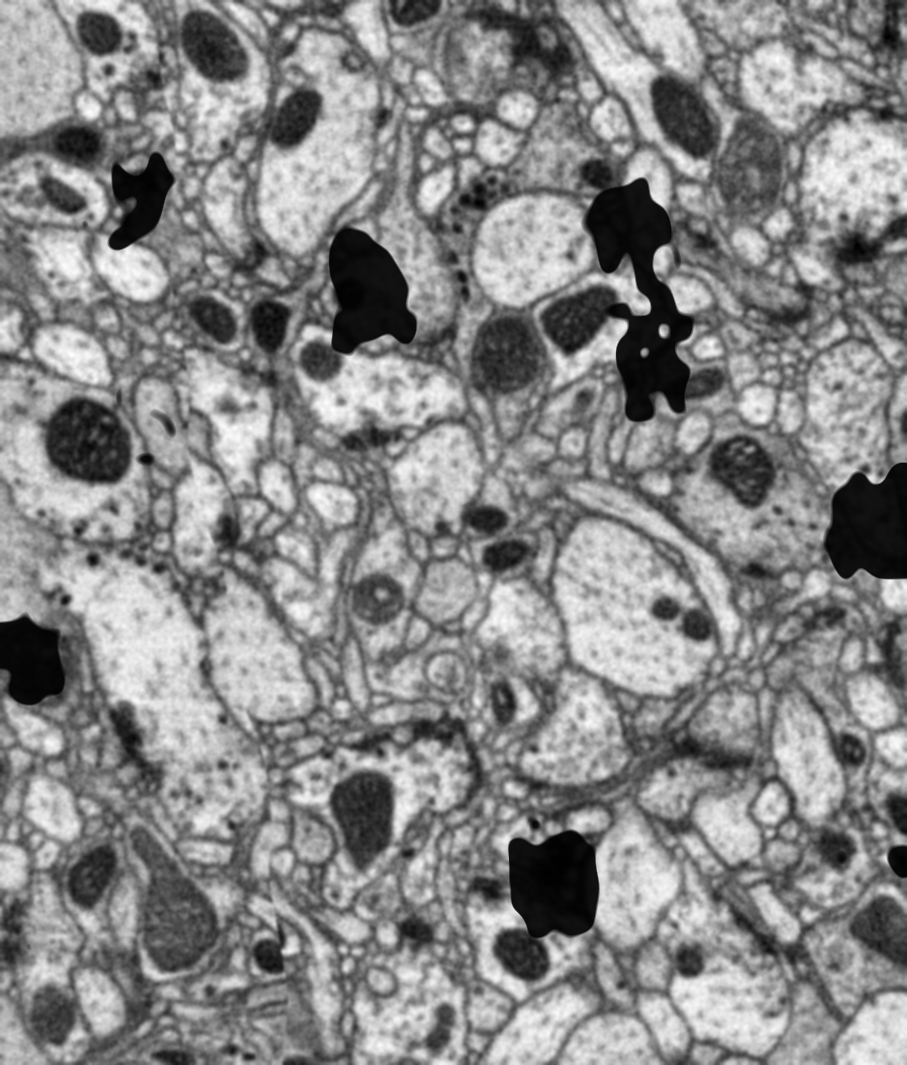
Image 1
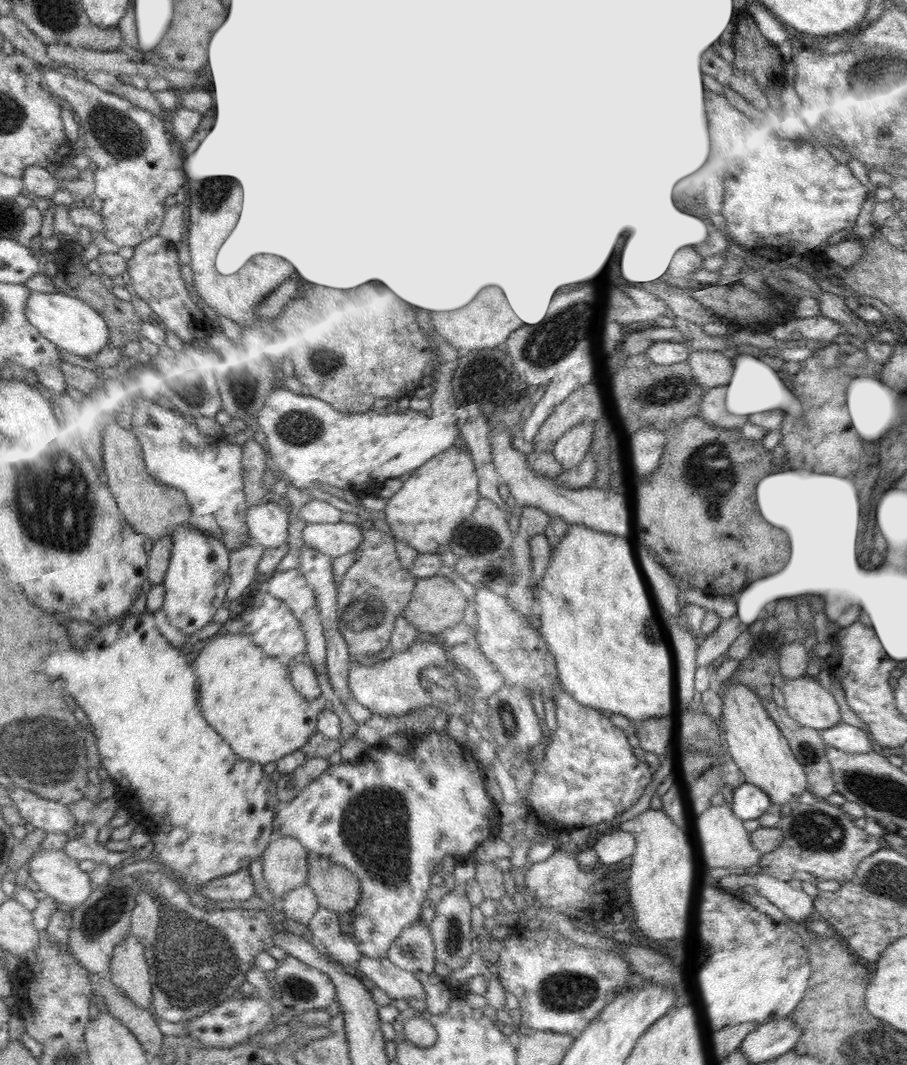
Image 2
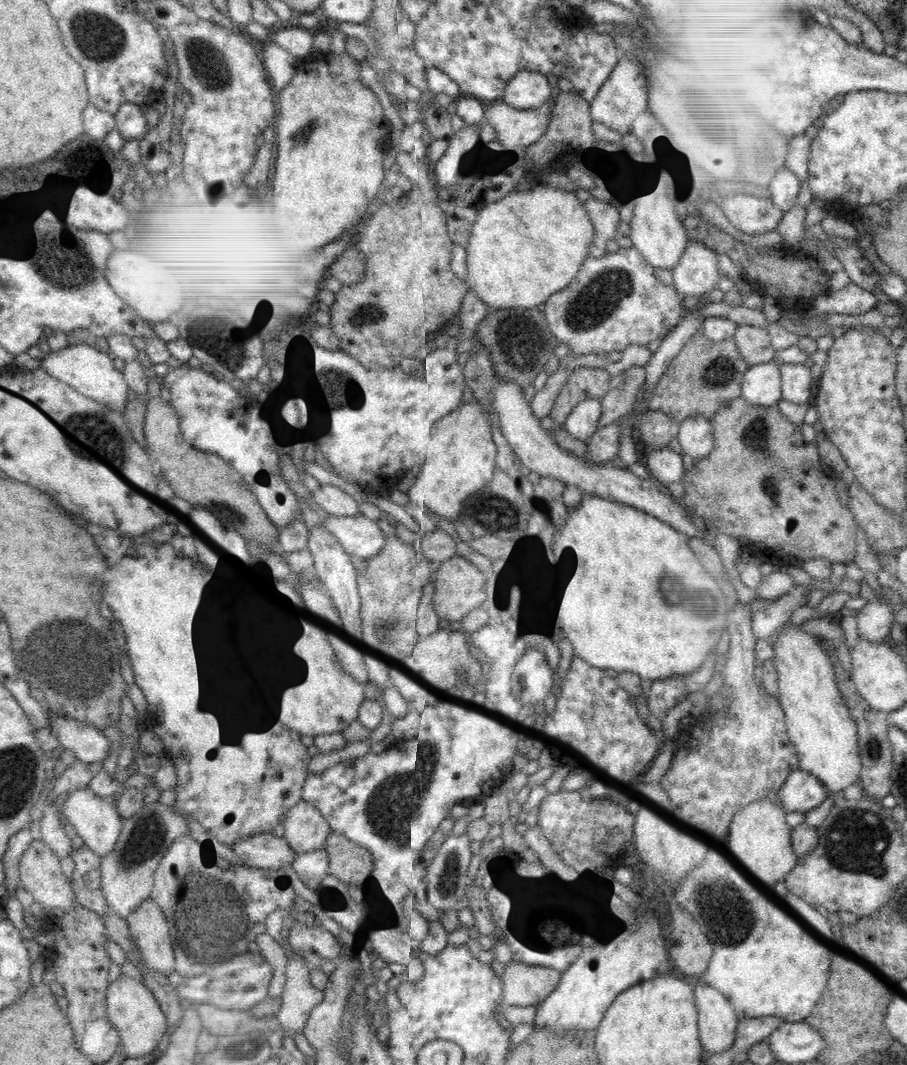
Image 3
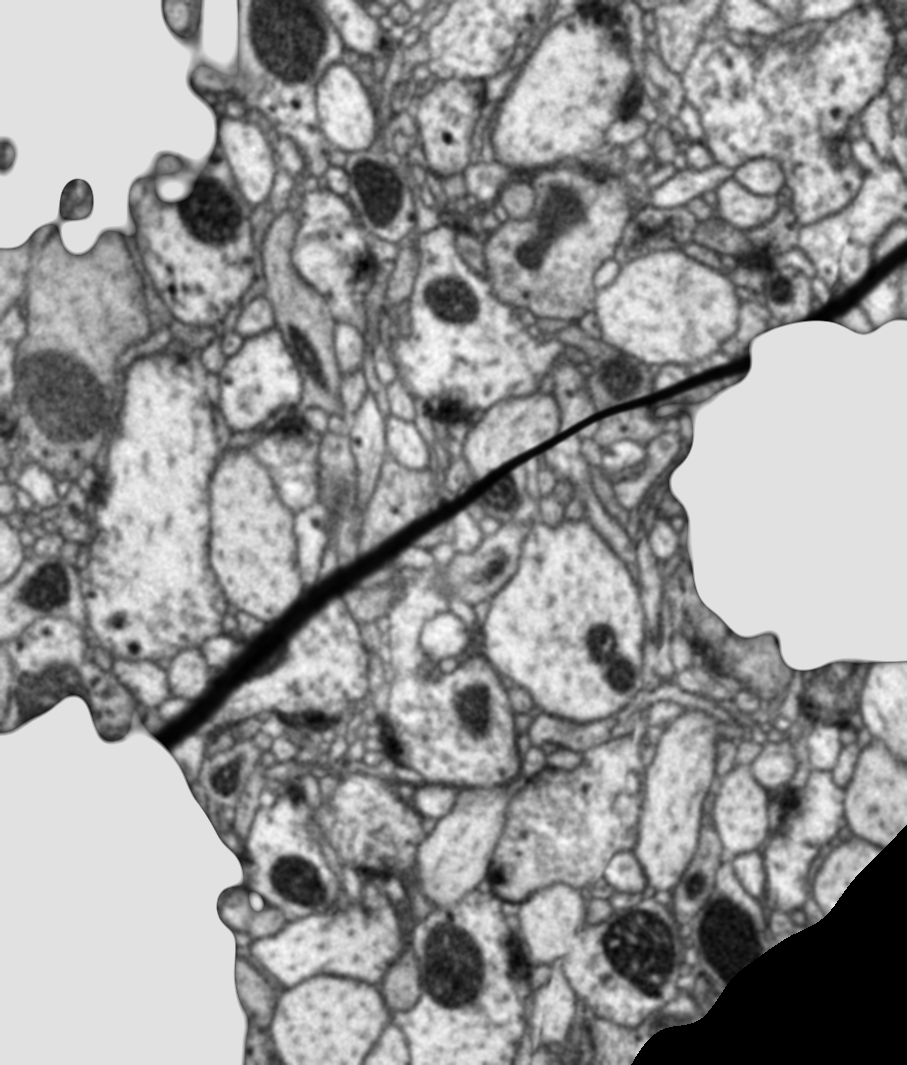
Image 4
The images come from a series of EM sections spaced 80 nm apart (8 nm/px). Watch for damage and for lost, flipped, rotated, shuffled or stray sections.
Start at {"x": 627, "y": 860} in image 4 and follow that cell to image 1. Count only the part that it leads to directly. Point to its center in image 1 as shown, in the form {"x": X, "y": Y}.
{"x": 771, "y": 807}

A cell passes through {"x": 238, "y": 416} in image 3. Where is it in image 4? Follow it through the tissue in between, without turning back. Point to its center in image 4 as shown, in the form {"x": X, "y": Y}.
{"x": 329, "y": 252}

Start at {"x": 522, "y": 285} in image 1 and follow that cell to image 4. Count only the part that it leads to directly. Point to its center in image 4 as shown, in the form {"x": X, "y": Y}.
{"x": 667, "y": 307}

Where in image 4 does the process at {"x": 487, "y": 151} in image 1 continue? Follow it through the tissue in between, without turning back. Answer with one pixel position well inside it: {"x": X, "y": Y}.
{"x": 735, "y": 204}

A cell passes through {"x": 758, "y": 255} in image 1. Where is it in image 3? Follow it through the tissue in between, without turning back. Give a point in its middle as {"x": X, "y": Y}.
{"x": 753, "y": 215}

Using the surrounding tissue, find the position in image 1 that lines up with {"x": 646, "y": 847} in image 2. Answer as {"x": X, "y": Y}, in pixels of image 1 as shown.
{"x": 617, "y": 827}

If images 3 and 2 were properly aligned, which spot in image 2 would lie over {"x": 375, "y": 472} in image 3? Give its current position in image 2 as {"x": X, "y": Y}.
{"x": 363, "y": 487}

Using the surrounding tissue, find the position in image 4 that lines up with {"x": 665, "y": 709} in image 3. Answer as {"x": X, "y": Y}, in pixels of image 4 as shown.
{"x": 538, "y": 748}

